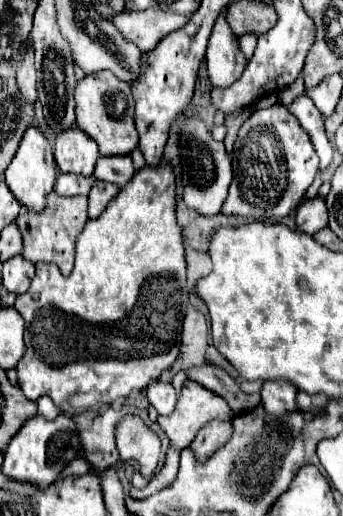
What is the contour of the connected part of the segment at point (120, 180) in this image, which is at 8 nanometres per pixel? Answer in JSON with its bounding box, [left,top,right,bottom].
[94,154,134,186]

